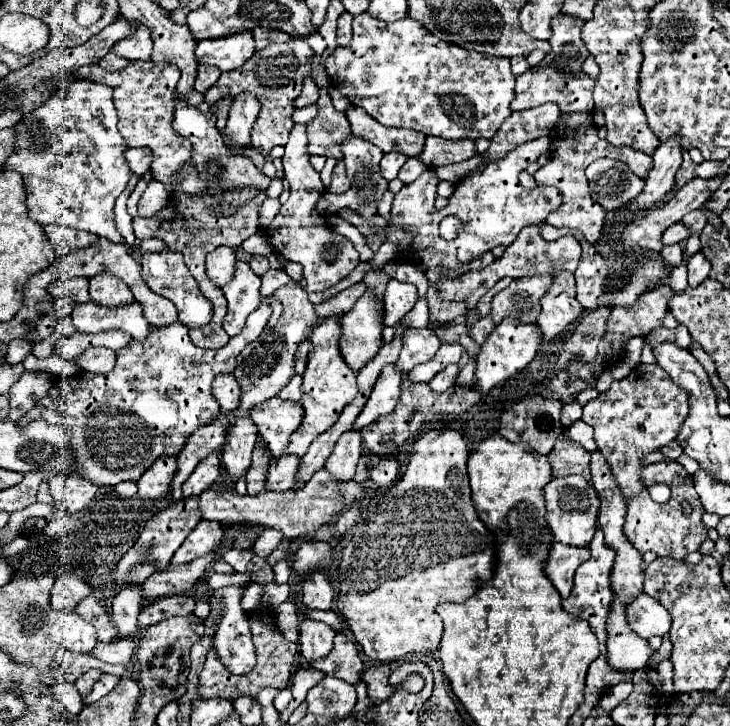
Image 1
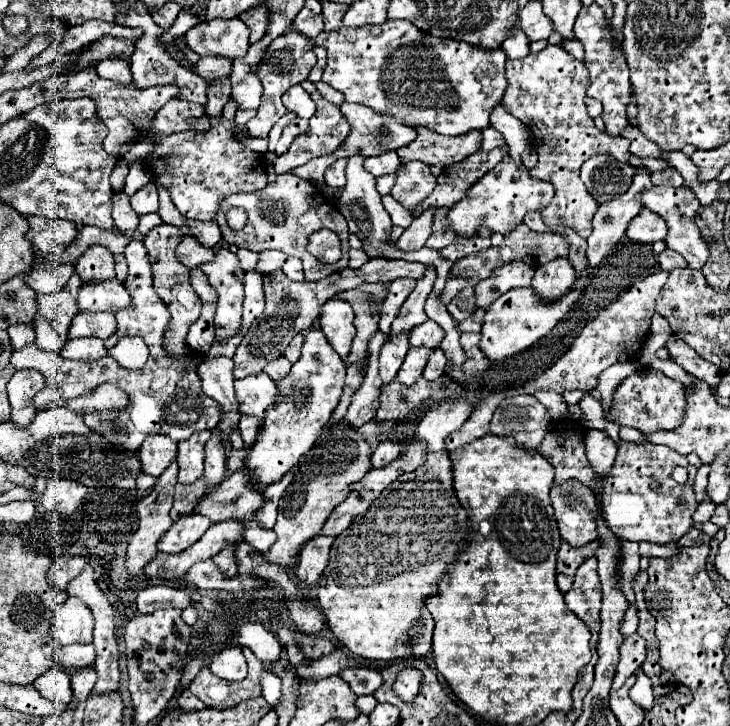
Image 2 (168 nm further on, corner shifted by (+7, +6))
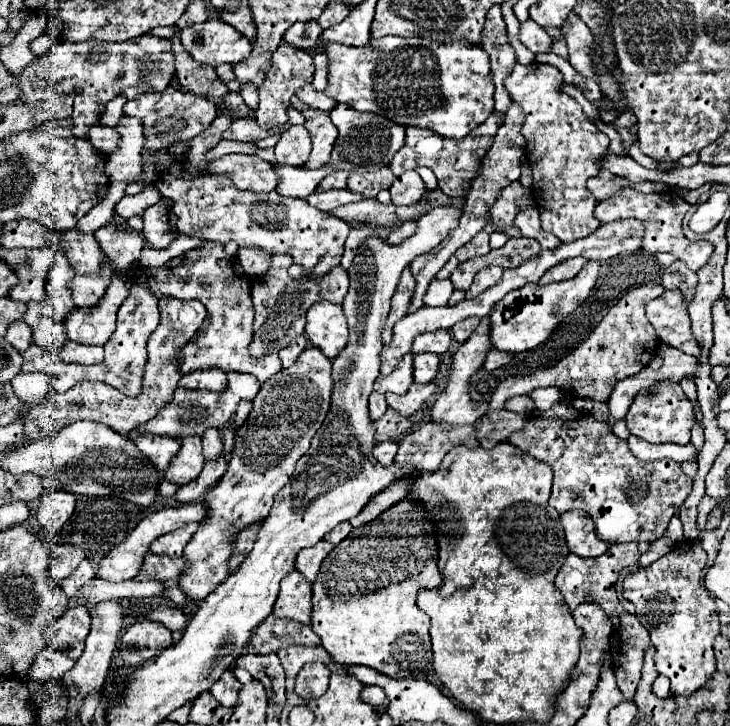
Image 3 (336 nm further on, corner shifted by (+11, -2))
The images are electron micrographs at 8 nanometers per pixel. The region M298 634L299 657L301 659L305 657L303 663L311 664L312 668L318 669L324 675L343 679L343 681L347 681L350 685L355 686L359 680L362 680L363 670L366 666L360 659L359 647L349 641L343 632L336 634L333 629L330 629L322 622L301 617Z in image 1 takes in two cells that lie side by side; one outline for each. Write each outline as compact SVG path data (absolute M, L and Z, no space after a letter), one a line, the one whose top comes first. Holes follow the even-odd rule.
M301 617L298 634L299 657L305 657L303 663L311 664L323 660L331 653L336 633L326 624Z
M338 633L333 638L333 649L323 660L311 663L312 668L318 669L324 675L330 675L347 681L350 685L362 680L364 663L358 653L359 647L349 641L344 633Z

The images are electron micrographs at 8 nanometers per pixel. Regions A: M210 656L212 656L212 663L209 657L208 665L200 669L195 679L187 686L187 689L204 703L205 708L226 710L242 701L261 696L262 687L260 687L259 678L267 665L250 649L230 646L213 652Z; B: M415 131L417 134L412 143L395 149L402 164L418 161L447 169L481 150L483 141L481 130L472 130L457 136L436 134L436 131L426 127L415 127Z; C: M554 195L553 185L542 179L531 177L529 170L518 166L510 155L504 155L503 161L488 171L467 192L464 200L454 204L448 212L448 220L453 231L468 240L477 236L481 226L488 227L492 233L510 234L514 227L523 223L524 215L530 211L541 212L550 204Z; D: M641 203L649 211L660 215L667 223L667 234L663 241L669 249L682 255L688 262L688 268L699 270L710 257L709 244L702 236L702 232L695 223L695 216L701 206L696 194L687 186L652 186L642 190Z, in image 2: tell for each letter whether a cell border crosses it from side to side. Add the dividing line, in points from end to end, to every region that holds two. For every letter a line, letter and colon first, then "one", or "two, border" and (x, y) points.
A: two, border (242, 649), (246, 661), (246, 675), (241, 680), (221, 679), (209, 670), (208, 665)
B: one
C: one
D: one

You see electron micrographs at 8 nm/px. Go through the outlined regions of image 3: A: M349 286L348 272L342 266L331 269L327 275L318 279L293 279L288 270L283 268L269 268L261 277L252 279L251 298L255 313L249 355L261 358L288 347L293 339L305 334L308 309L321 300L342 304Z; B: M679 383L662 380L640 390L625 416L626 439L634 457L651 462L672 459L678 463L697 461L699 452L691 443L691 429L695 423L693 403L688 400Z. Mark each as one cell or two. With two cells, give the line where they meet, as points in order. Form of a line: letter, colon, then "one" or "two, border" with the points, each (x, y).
A: one
B: two, border (628, 434), (634, 434), (649, 442), (676, 442), (678, 444), (690, 442)

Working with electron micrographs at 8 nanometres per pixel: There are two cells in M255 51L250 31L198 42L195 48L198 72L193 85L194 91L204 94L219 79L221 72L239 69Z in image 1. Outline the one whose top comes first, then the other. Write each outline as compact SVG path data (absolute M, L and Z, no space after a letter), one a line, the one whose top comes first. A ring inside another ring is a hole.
M242 31L227 37L198 42L195 56L198 64L214 66L222 72L230 72L242 67L255 51L252 34L250 31Z
M198 64L197 78L193 85L194 91L204 94L219 79L221 72L214 66Z

